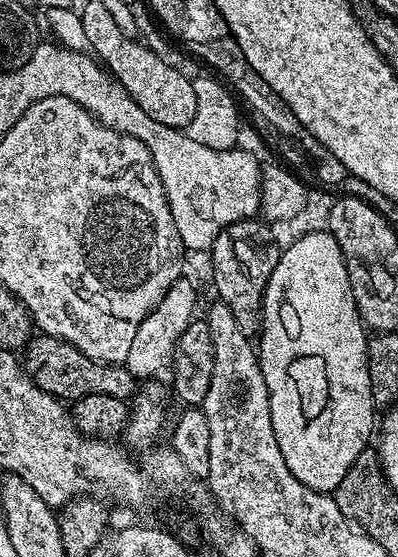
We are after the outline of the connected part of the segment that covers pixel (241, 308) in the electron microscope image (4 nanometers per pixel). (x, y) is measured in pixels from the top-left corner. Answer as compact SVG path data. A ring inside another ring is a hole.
M260 218L239 219L219 233L211 250L214 265L211 283L213 287L217 286L216 298L225 303L231 313L235 313L239 329L247 333L258 330L267 281L271 273L275 273L275 265L282 252L269 231L272 231L270 224Z

